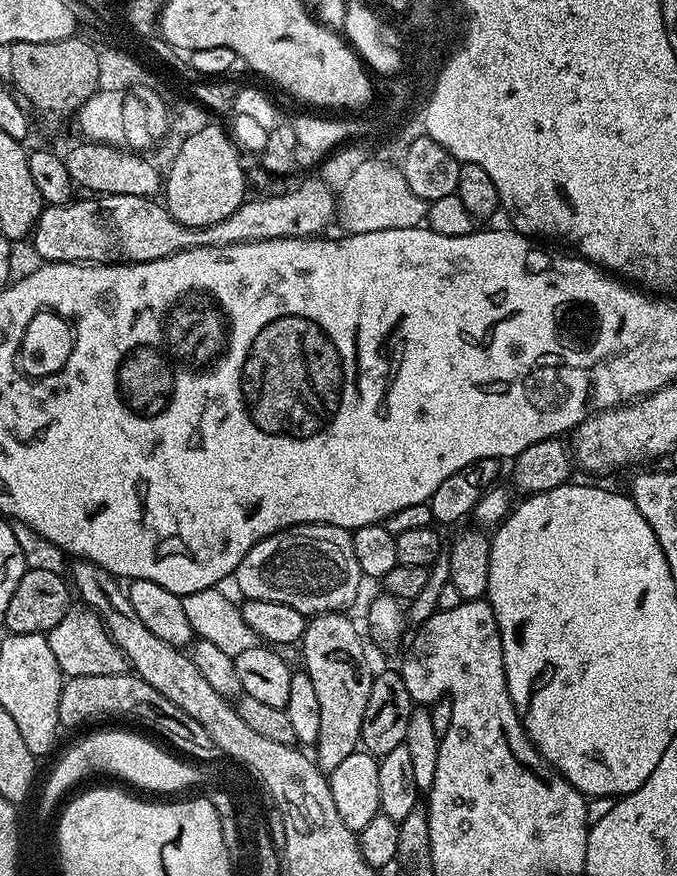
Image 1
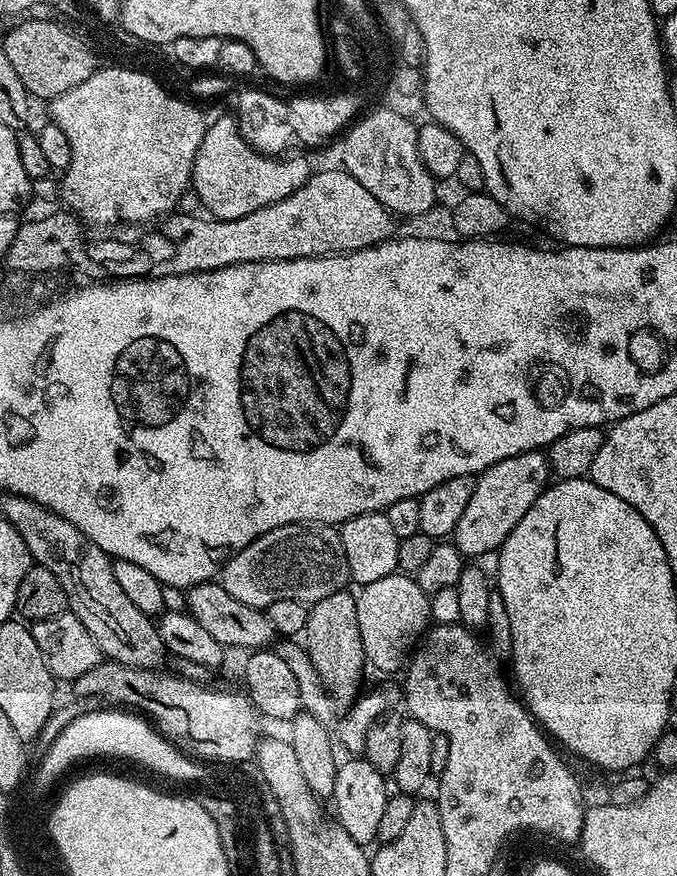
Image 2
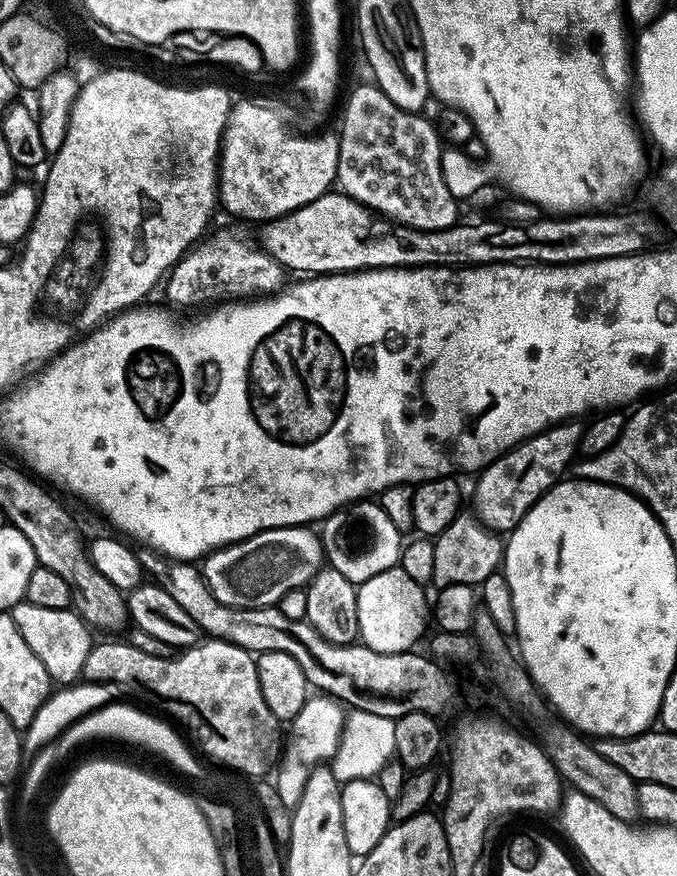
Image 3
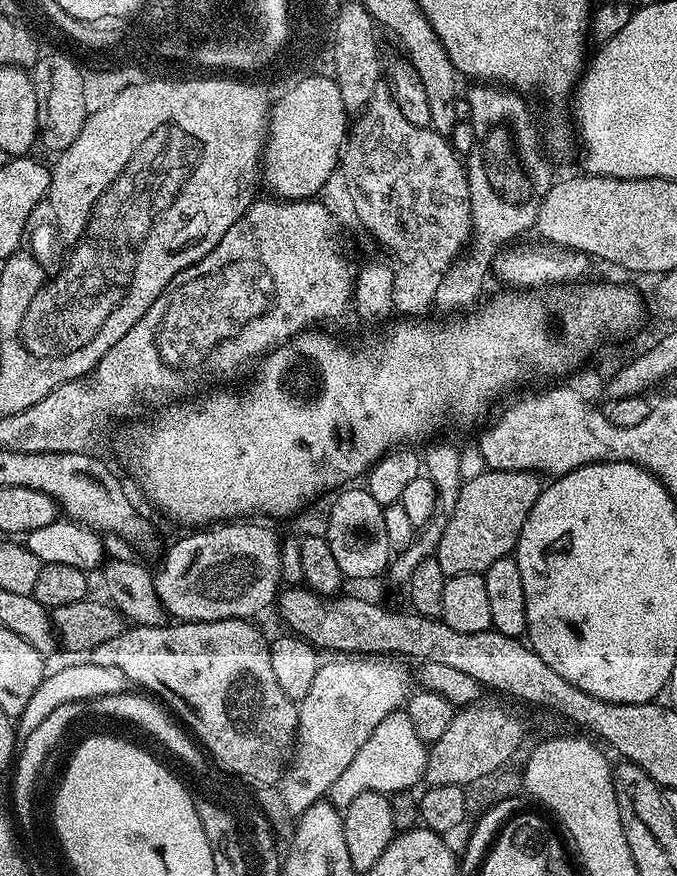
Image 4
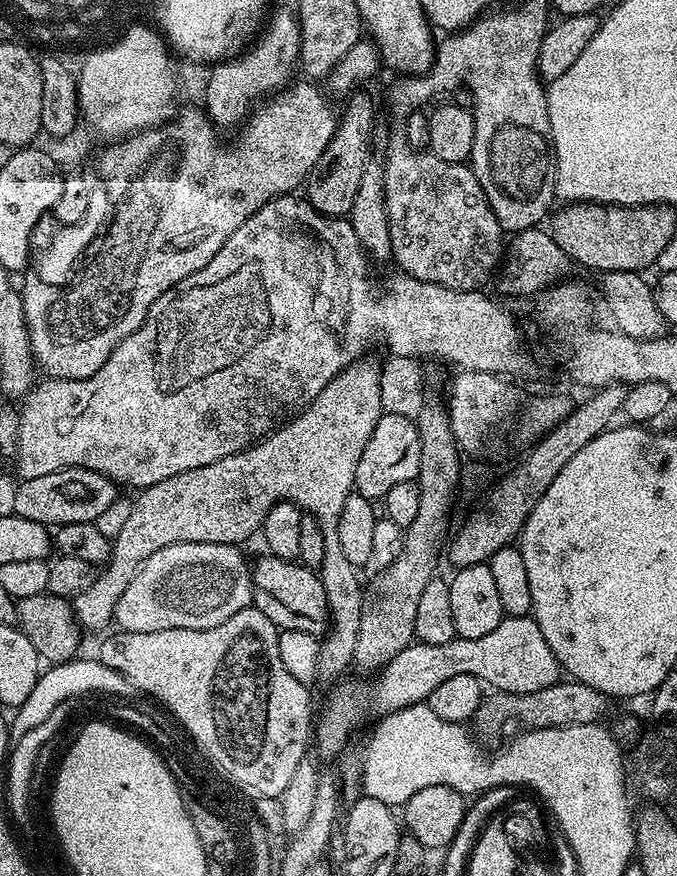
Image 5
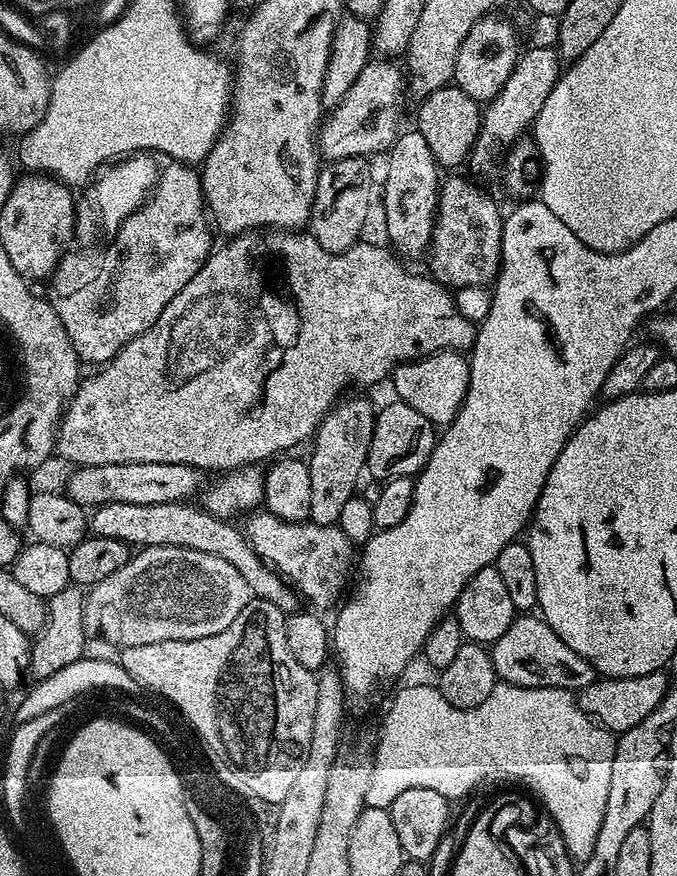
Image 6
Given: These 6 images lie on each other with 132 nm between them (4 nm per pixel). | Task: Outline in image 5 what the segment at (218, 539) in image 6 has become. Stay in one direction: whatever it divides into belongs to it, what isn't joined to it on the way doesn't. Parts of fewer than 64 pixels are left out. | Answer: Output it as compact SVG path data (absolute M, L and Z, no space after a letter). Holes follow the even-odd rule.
M261 555L262 558L257 564L251 565L252 569L252 604L270 622L274 622L280 630L302 630L306 634L314 634L318 638L323 637L329 630L330 619L326 592L323 589L319 575L311 567L305 566L296 560L283 560L277 556Z

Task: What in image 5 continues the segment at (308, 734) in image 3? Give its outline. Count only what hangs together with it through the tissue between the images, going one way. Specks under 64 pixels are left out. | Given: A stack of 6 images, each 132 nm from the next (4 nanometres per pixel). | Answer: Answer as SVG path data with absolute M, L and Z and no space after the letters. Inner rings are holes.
M531 615L505 616L483 638L457 636L441 644L413 642L375 673L376 681L369 692L362 681L349 678L341 679L332 688L337 687L329 694L324 709L318 712L314 730L315 751L317 748L324 756L336 756L347 746L352 731L360 724L367 696L369 710L376 718L383 718L389 712L397 712L410 704L425 703L434 689L457 674L476 676L489 689L510 694L534 694L534 690L546 690L546 686L559 684L562 679L558 658L554 650L550 650L546 638L542 638L542 630L538 630L538 622Z

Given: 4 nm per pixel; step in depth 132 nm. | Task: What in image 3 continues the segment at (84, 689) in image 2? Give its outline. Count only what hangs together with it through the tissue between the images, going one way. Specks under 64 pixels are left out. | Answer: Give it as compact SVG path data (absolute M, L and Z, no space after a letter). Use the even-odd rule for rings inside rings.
M204 638L199 644L168 657L155 657L138 650L137 646L123 639L104 639L108 640L101 644L100 641L93 643L90 654L86 654L86 666L82 666L82 677L85 681L118 683L124 690L133 688L134 691L149 696L154 703L161 704L169 712L167 715L173 721L181 720L196 735L201 748L199 751L212 762L216 758L229 760L229 763L236 764L236 767L244 768L249 773L266 770L277 763L282 751L282 721L272 713L270 706L266 704L266 698L262 696L262 686L258 684L256 656L253 653L226 640Z

